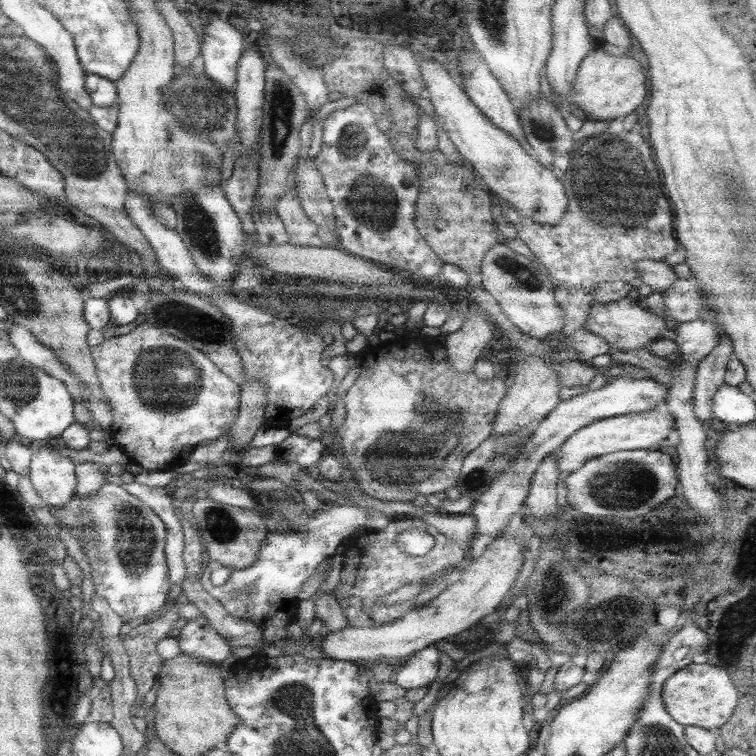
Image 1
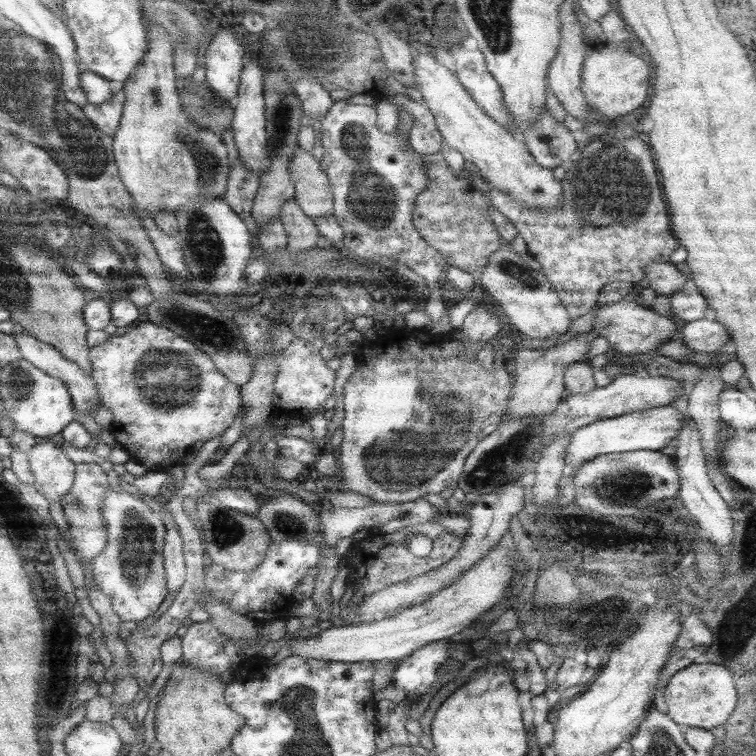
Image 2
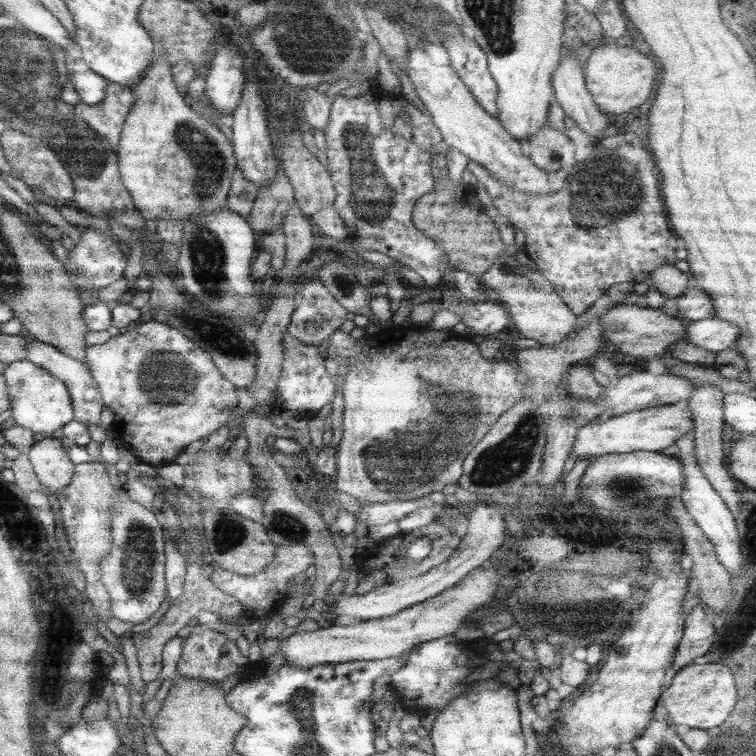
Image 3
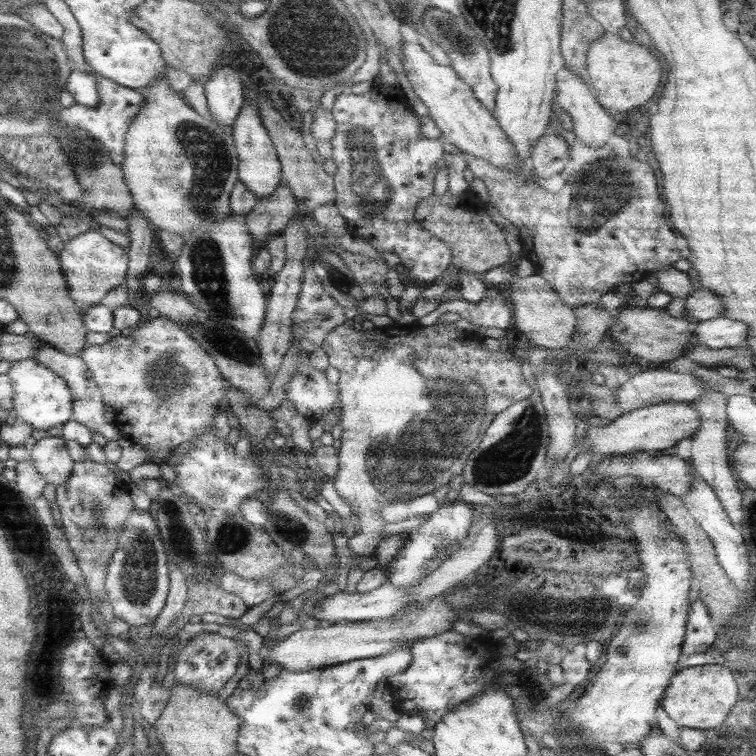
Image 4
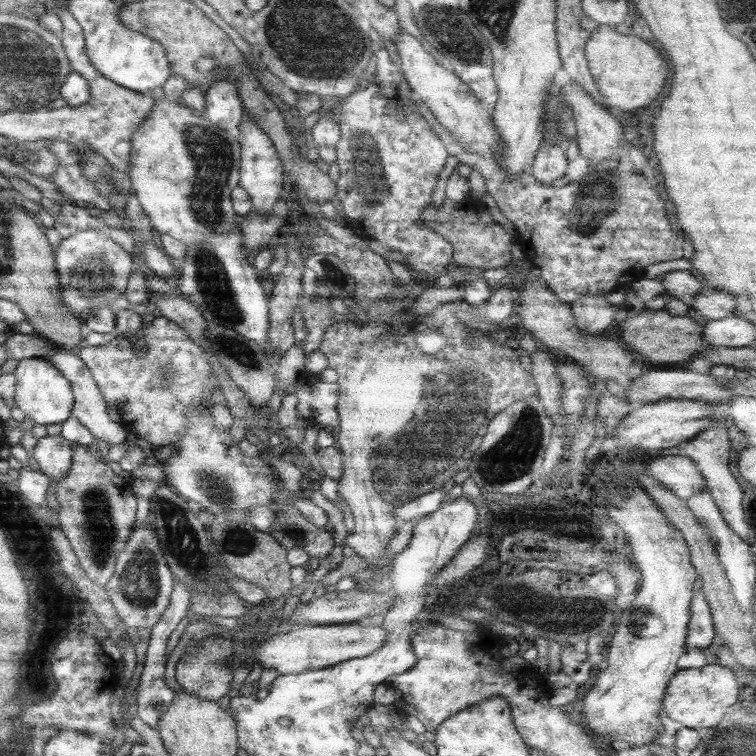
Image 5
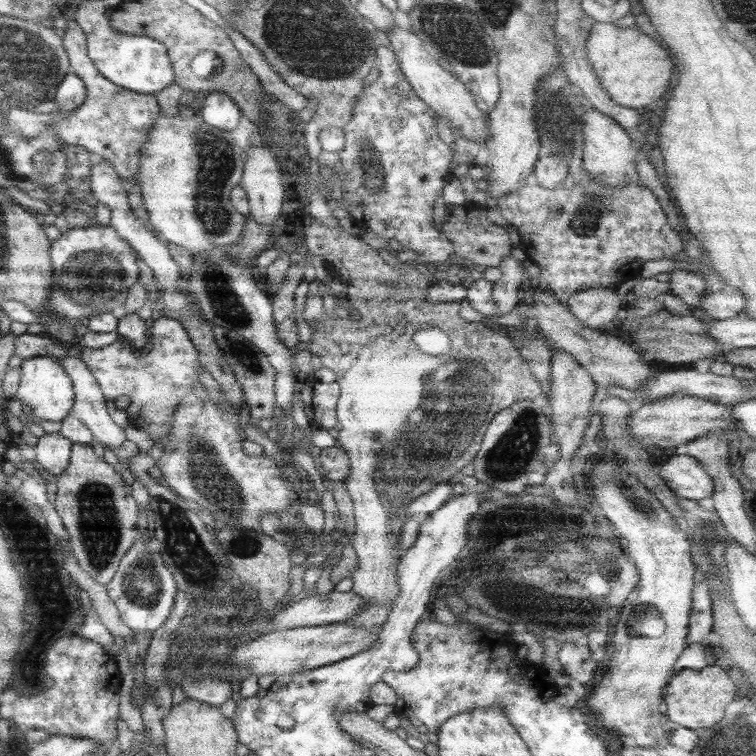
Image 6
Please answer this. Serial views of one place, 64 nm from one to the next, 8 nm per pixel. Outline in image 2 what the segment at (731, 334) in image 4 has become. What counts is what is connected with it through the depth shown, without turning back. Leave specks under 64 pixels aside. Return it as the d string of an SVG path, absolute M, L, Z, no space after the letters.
M712 316L702 317L689 323L680 324L680 334L684 345L694 353L716 353L731 344L728 327Z

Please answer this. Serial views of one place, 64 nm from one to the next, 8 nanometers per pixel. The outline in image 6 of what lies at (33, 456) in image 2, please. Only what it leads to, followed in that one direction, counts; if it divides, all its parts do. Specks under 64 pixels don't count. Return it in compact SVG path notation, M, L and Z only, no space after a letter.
M58 431L46 432L39 437L38 444L34 447L34 460L44 470L58 476L70 464L72 446L73 442L69 438L64 438Z

